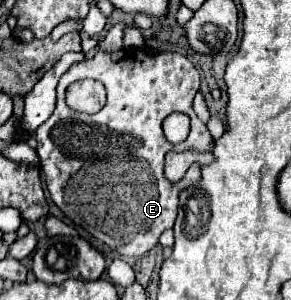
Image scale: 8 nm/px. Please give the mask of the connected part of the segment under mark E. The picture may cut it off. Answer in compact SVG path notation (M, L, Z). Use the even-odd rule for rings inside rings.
M120 49L114 53L96 53L96 57L72 65L58 83L58 103L52 113L52 117L38 127L36 131L36 155L40 159L40 167L46 179L46 187L50 193L50 199L62 209L62 213L72 219L76 225L84 227L92 237L108 245L112 251L120 253L122 257L142 257L146 255L160 239L160 235L174 227L176 215L178 215L178 193L198 181L198 163L192 163L186 171L184 179L178 183L170 183L164 177L164 155L172 151L184 151L184 149L212 149L212 137L206 129L206 125L198 119L198 115L192 109L194 95L200 89L200 73L196 65L180 55L180 53L146 53L142 49ZM80 79L96 79L106 85L106 105L94 113L78 113L72 111L66 101L64 93L70 83ZM170 113L186 113L190 117L190 133L182 143L170 143L164 137L162 121Z

